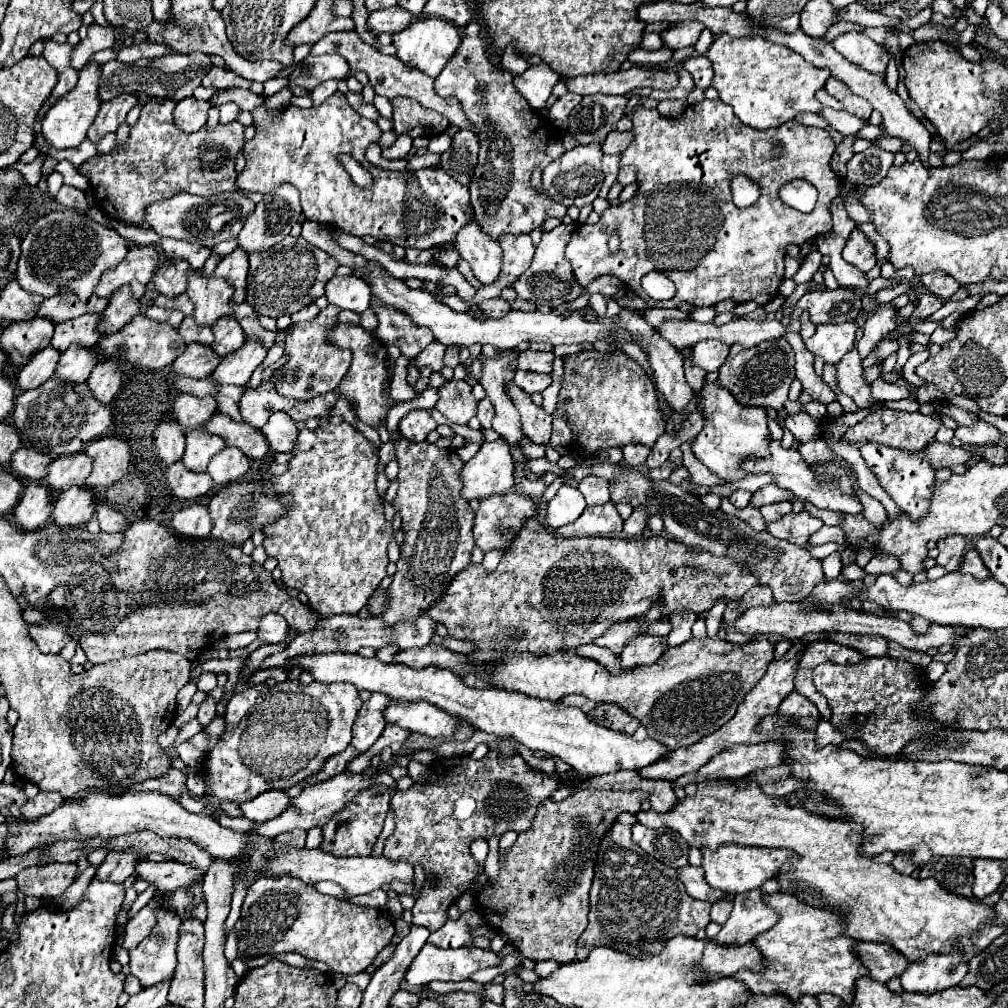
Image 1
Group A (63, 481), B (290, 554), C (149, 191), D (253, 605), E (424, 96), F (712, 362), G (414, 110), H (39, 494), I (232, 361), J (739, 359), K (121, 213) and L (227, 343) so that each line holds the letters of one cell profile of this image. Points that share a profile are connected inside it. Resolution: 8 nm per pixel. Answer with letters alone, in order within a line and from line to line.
A
B
C K
D
E
F
G
H
I
J
L

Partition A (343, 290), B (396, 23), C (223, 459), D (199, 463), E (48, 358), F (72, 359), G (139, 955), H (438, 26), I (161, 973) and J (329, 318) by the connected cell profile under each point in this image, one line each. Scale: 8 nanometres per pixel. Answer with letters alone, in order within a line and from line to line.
A
B
C
D
E
F
G I
H
J

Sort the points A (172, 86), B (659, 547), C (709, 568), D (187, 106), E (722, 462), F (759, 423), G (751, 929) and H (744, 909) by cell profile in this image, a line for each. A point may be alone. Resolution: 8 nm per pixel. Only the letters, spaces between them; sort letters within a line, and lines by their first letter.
A
B C
D
E F
G H

